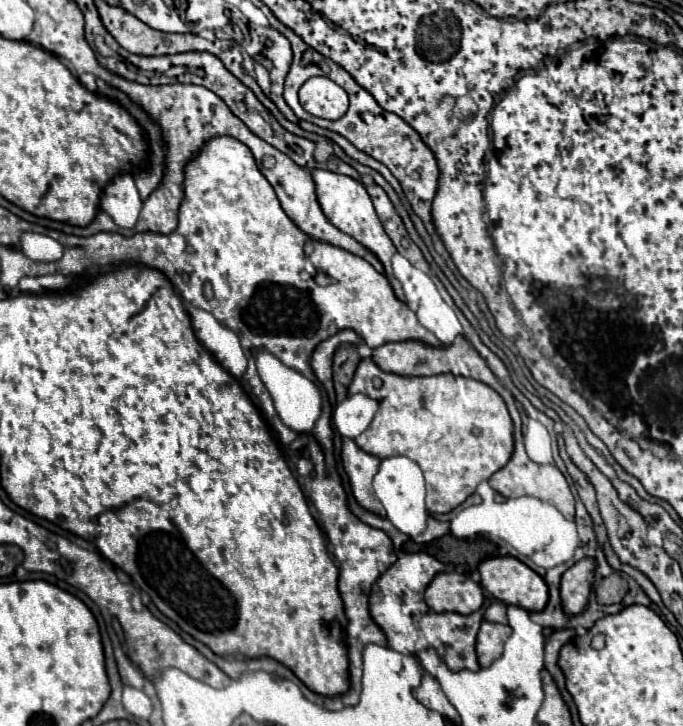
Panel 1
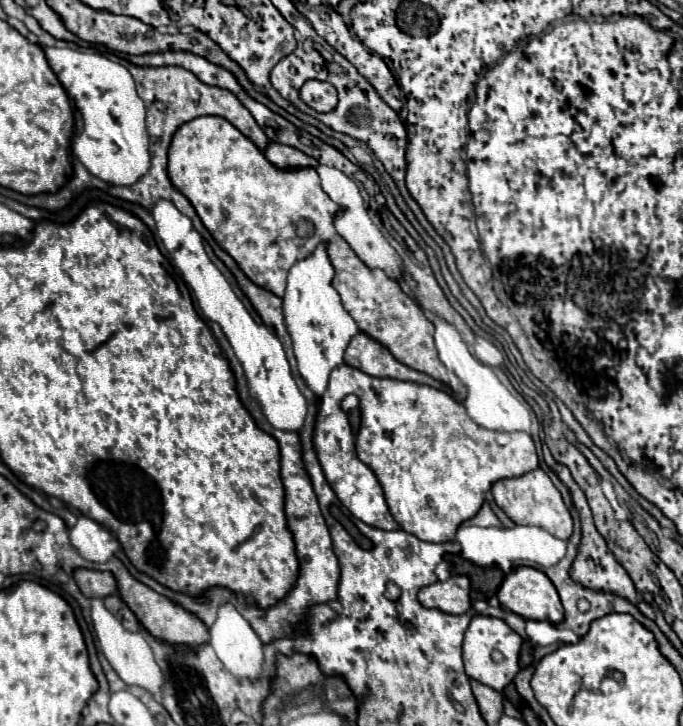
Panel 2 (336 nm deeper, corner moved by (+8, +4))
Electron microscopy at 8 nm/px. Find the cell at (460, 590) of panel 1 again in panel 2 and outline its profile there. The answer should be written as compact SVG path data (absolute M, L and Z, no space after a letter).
M465 575L449 577L445 583L437 581L419 591L419 601L423 607L439 609L449 615L461 615L471 609L469 599L469 579Z

